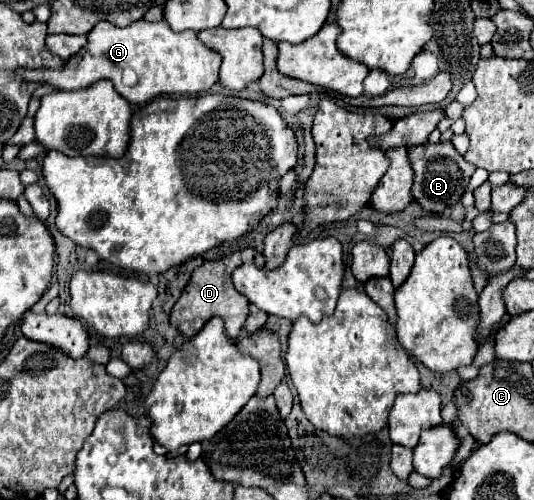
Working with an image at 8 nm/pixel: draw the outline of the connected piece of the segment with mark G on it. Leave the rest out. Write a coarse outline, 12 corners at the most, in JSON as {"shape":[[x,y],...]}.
{"shape":[[99,22],[61,70],[19,70],[63,90],[111,80],[131,104],[197,96],[221,56],[197,32]]}

